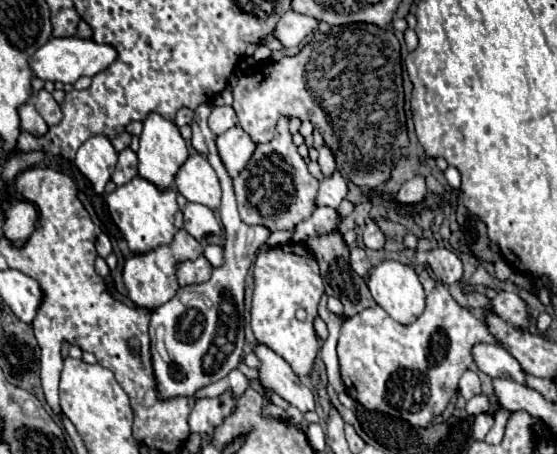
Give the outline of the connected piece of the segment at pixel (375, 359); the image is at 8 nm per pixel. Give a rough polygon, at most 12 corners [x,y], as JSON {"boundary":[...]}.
{"boundary":[[427,271],[411,325],[379,305],[341,325],[347,393],[427,427],[497,343]]}

